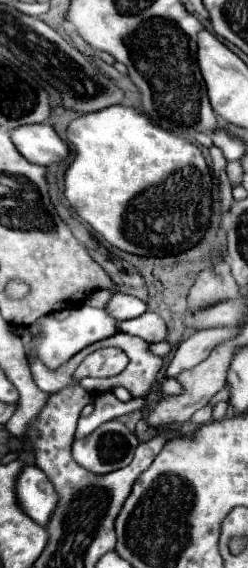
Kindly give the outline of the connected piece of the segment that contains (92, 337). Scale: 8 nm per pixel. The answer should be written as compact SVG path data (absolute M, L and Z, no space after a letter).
M82 304L78 308L74 308L70 312L70 316L66 320L56 320L54 316L46 314L42 318L38 318L38 328L40 328L40 334L36 340L32 340L30 344L30 350L28 350L28 356L30 358L38 358L42 364L46 364L50 370L58 370L62 364L66 364L76 352L80 352L82 348L102 340L102 338L108 338L110 334L116 334L118 330L114 330L114 326L118 324L114 318L110 318L104 310L100 308L92 308L88 304Z

